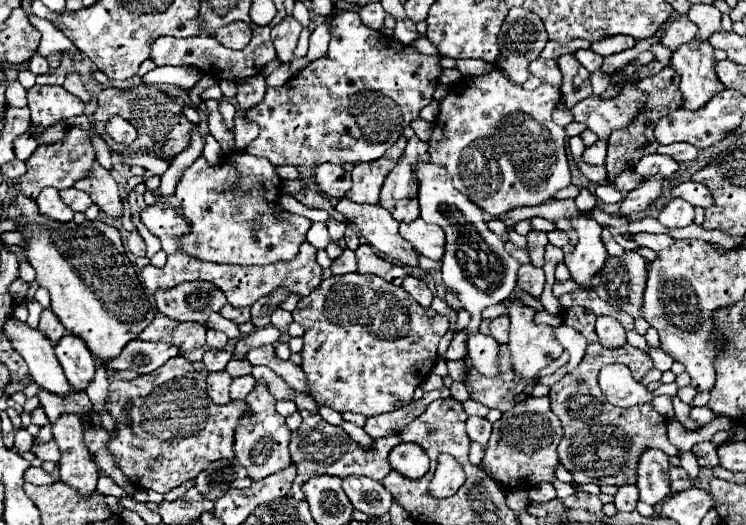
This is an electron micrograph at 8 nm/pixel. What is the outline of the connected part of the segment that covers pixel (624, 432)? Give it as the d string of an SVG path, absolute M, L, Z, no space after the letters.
M585 307L567 309L563 323L577 329L587 339L585 359L557 381L551 391L551 411L561 419L563 439L559 443L561 465L573 473L575 483L595 483L595 485L623 485L635 483L637 479L637 459L641 449L657 447L667 455L677 455L677 447L667 439L667 419L659 415L653 407L615 407L605 401L605 395L599 389L597 375L609 363L623 363L631 369L633 377L641 381L647 371L653 369L653 361L641 349L625 343L621 349L605 349L597 341L595 333L595 315Z

